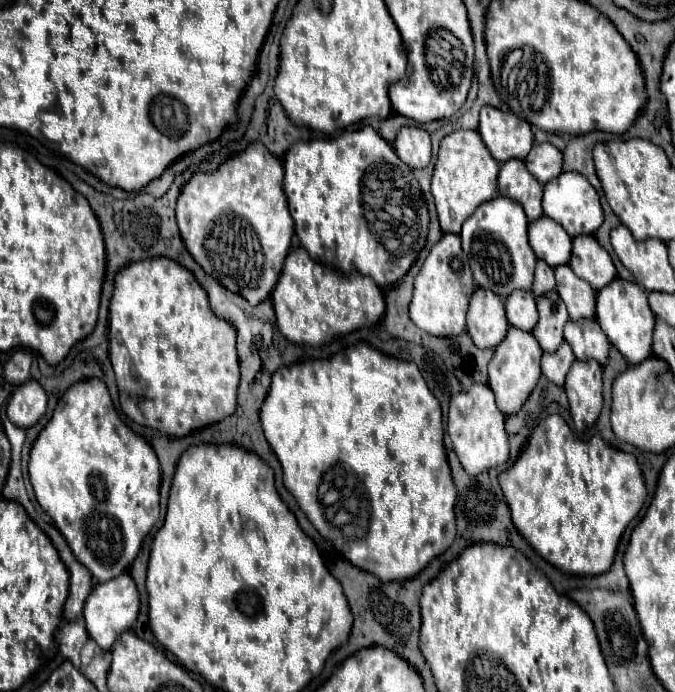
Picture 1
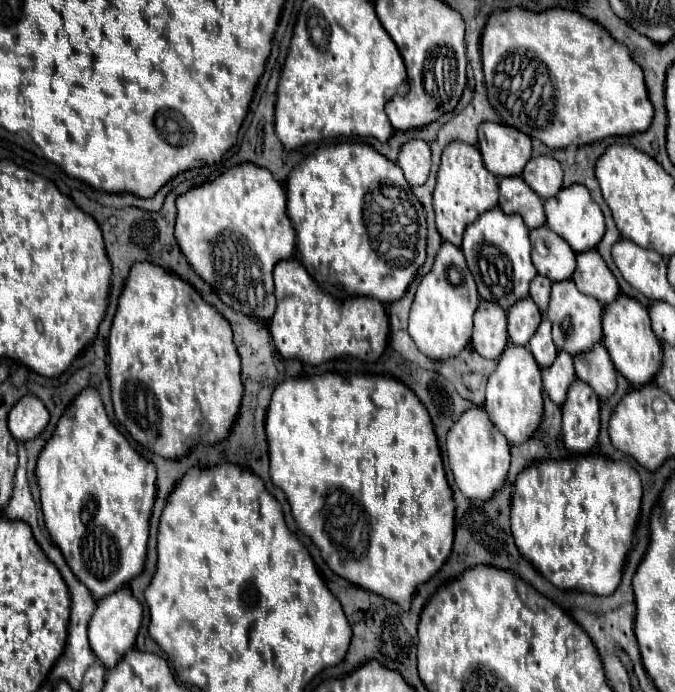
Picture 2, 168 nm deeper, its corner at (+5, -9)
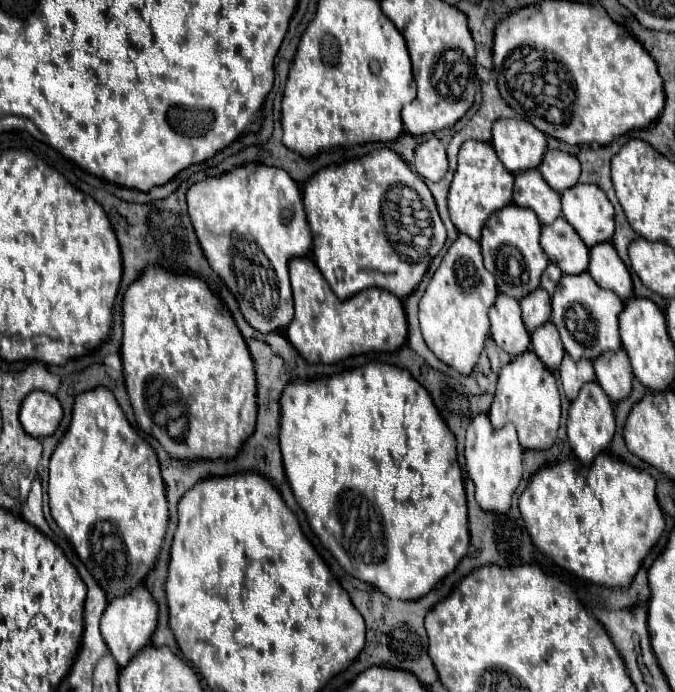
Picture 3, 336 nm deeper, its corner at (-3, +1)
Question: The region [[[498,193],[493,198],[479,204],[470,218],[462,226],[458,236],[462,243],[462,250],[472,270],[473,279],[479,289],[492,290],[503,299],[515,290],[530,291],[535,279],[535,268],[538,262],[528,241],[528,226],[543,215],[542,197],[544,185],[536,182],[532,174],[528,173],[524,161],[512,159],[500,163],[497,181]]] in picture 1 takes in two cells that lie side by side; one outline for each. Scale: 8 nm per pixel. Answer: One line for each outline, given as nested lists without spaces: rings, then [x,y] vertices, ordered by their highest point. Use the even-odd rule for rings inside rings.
[[[512,159],[500,163],[497,187],[498,195],[513,198],[523,206],[530,222],[544,216],[542,209],[544,185],[536,182],[532,174],[528,173],[524,161]]]
[[[498,194],[479,204],[467,218],[458,236],[479,289],[492,290],[503,299],[515,290],[532,289],[538,259],[528,241],[529,224],[519,202]]]

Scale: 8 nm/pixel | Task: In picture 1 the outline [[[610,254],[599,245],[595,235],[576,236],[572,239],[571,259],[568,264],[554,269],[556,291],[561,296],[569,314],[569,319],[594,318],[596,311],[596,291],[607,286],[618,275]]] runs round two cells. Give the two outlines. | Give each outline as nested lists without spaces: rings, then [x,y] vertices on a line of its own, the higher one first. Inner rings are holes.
[[[595,235],[576,236],[572,239],[571,259],[568,265],[577,277],[598,291],[618,276],[609,255],[599,245]]]
[[[568,264],[554,269],[556,291],[561,296],[569,319],[594,318],[596,311],[596,290],[588,282],[575,275]]]

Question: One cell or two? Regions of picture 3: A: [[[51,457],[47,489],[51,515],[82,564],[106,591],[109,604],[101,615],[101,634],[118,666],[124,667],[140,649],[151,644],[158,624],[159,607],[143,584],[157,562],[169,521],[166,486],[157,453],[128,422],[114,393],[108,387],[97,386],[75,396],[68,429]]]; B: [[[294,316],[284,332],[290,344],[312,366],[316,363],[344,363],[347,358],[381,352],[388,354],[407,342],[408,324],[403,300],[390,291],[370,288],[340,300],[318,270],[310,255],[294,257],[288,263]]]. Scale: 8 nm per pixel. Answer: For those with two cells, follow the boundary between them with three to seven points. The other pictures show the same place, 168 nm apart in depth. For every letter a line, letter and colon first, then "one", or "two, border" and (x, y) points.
A: two, border (142, 584), (132, 588), (124, 595), (116, 596), (109, 600)
B: one

